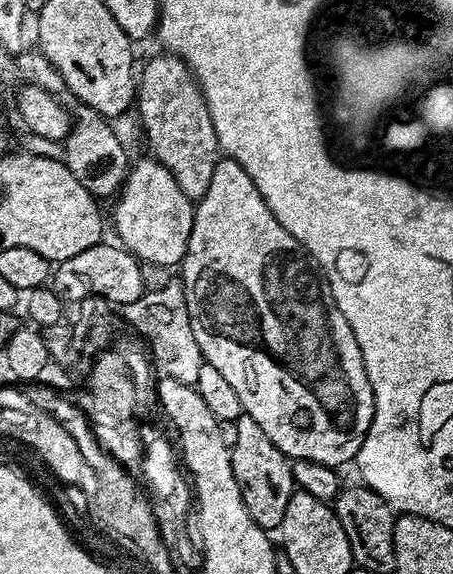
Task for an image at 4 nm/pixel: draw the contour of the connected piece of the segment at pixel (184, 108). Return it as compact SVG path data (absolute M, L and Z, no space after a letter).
M163 52L140 71L135 106L154 159L168 170L183 194L196 202L207 192L220 155L209 107L192 72L181 58Z

